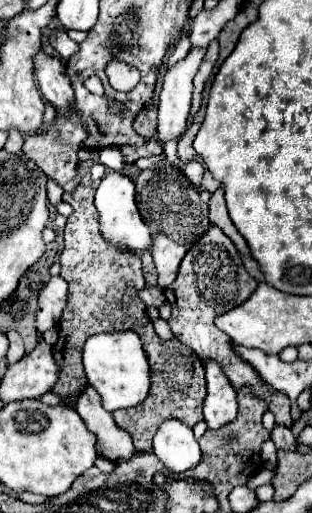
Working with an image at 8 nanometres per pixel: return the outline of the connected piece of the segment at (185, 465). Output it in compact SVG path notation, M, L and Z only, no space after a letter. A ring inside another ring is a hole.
M167 419L155 433L153 439L153 453L159 457L159 461L171 471L171 473L185 473L193 469L201 461L201 449L197 439L193 437L193 429L189 429L185 423L179 423L177 419Z

